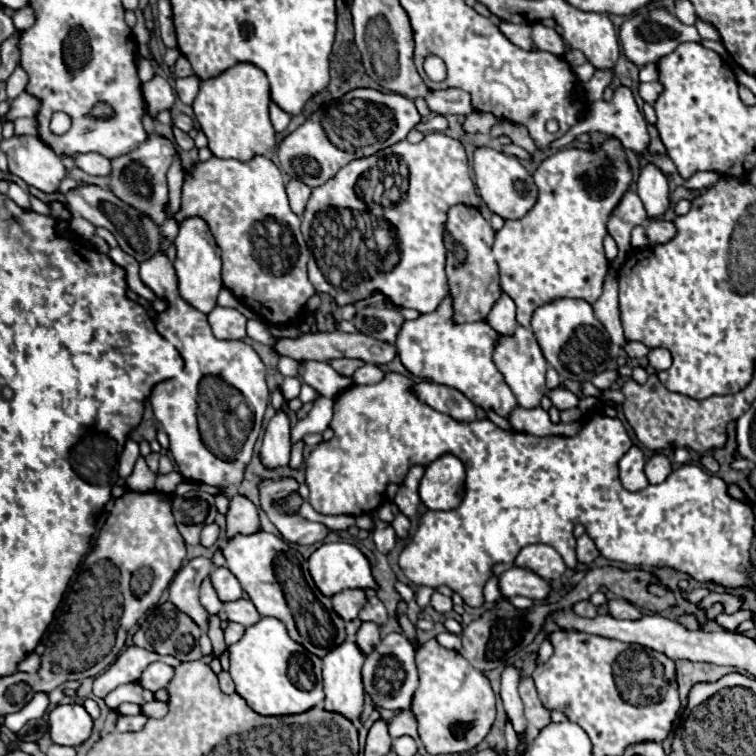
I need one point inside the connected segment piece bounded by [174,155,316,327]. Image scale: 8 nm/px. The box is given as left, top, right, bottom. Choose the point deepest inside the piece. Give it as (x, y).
(264, 258)

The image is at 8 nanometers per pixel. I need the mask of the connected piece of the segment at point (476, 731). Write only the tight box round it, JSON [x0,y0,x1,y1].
[412,639,496,755]

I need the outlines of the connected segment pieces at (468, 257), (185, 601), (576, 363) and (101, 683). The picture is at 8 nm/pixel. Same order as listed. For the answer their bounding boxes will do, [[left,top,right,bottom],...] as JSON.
[[444,205,502,323],[170,557,214,631],[532,299,610,381],[94,645,180,695]]

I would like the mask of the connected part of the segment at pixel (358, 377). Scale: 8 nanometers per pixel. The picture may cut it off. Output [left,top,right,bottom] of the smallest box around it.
[352,365,384,383]

